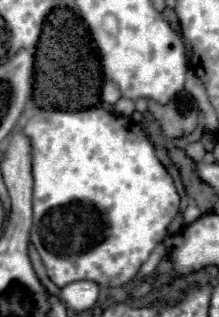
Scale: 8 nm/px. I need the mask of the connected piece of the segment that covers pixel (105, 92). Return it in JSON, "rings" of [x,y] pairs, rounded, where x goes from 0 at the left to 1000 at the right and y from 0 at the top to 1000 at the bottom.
{"rings":[[[484,256],[484,262],[475,262],[475,281],[466,281],[466,319],[493,325],[493,331],[521,331],[539,312],[548,312],[539,274],[530,274],[511,256]]]}

